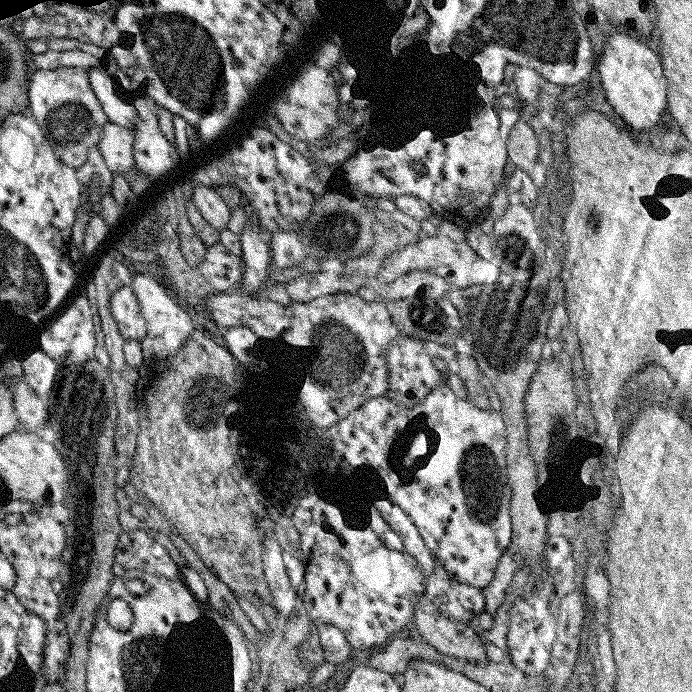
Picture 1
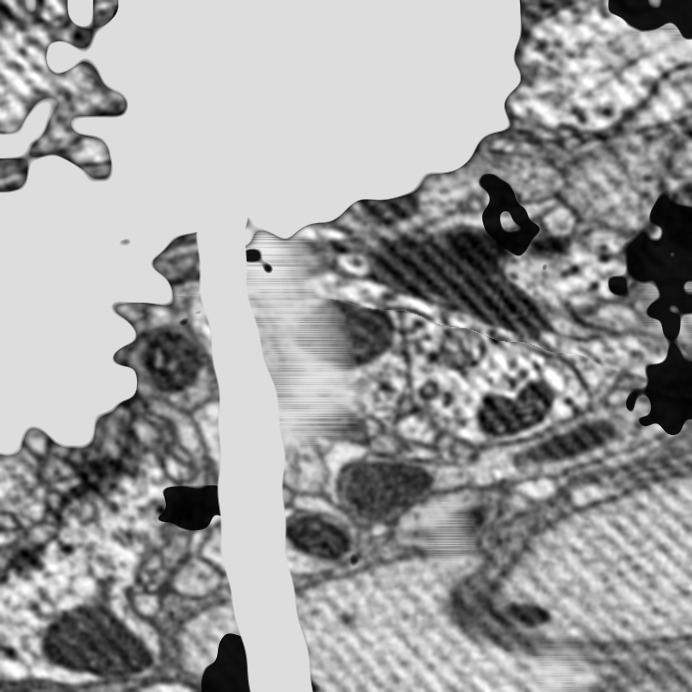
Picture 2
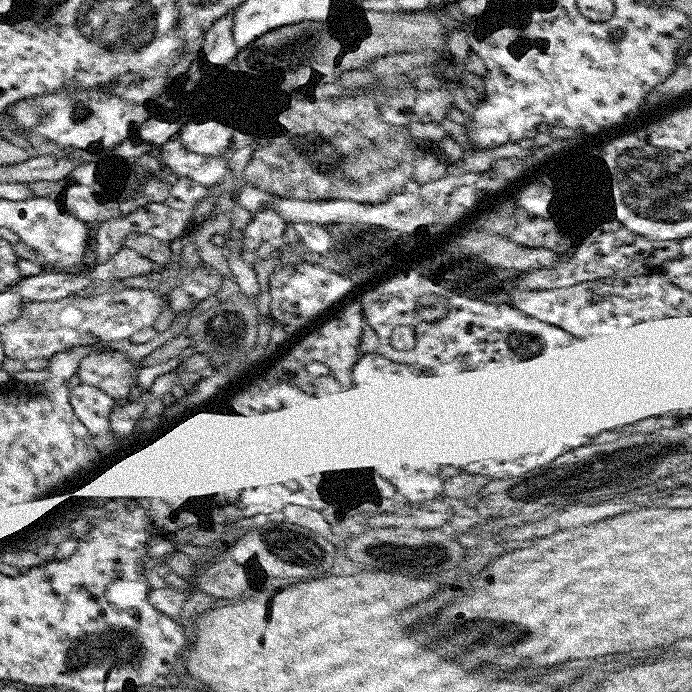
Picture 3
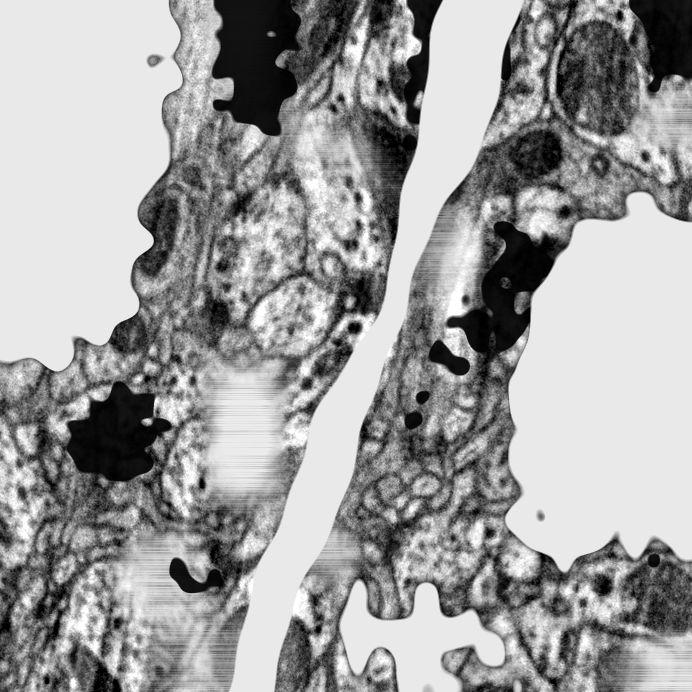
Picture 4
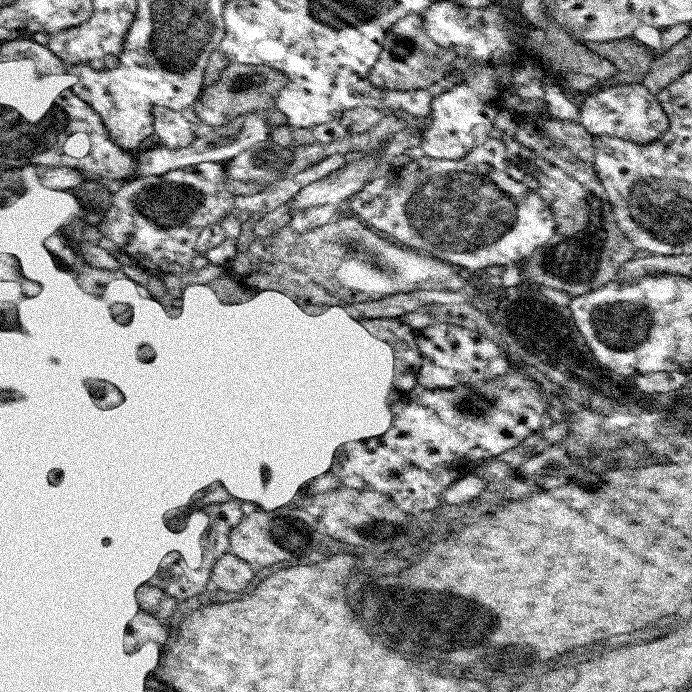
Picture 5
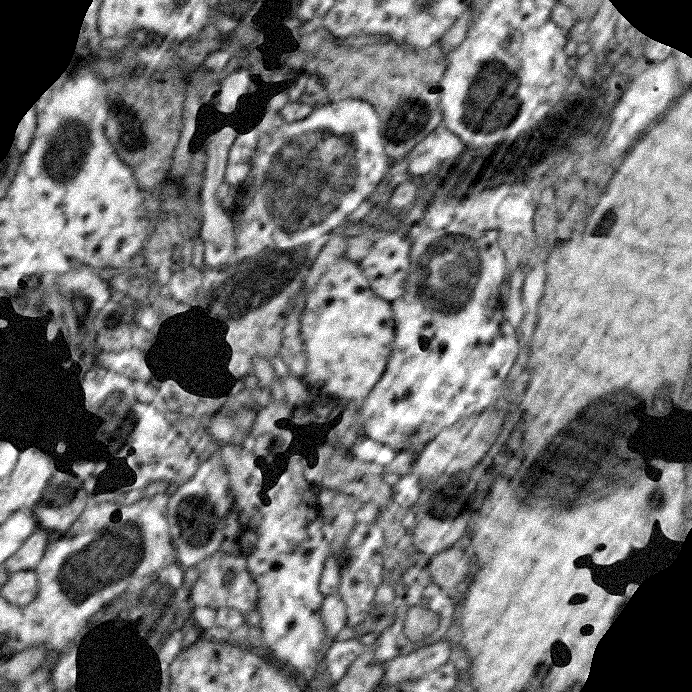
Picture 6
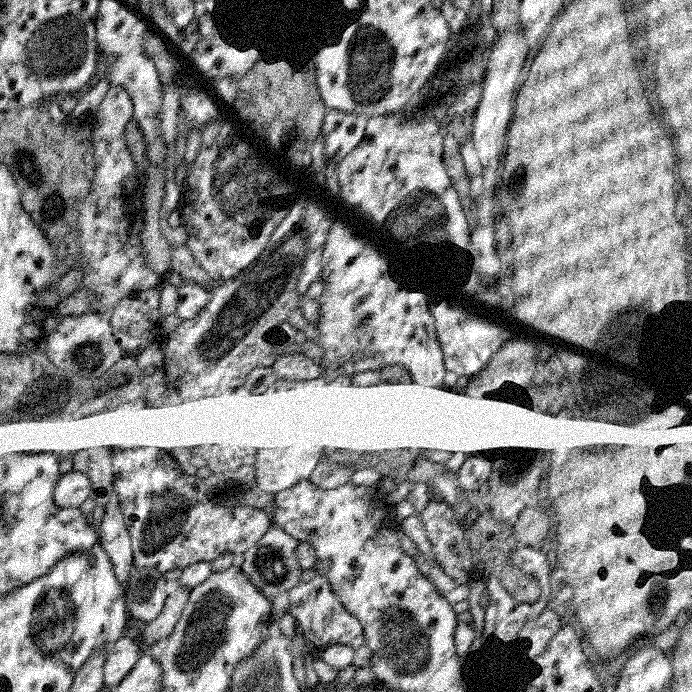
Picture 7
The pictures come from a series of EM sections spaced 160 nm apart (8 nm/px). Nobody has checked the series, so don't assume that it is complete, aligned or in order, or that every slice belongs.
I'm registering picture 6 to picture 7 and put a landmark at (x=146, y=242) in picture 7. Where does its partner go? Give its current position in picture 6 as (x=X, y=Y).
(x=192, y=202)

